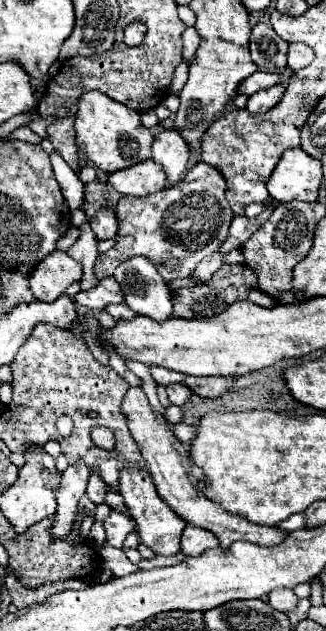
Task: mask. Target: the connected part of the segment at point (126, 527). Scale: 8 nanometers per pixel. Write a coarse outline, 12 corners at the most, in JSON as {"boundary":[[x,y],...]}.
{"boundary":[[111,510],[105,518],[105,544],[121,548],[135,520]]}

